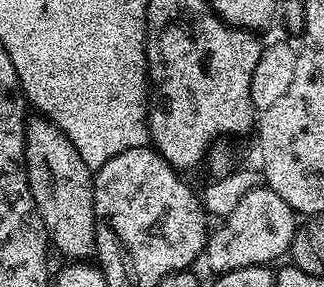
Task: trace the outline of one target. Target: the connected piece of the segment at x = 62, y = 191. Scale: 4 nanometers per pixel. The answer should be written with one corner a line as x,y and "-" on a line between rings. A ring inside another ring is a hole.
32,117
24,124
24,136
26,137
26,169
30,181
30,193
34,197
34,205
44,222
44,228
48,231
48,237
53,248
56,247
68,261
88,261
96,253
96,218
94,217
94,189
92,188
93,168
78,157
78,149
48,119

